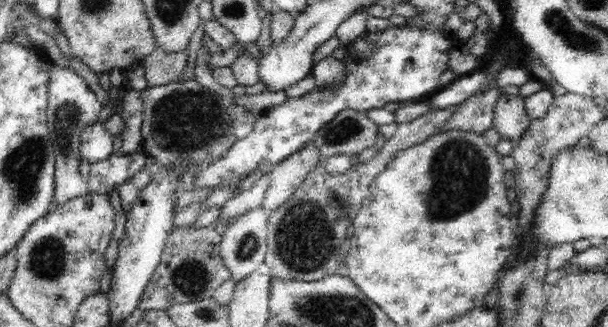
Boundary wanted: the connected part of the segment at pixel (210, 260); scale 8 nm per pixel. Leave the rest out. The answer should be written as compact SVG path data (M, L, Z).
M197 226L172 228L166 238L159 266L153 272L139 300L141 311L166 309L174 304L187 304L191 301L212 298L225 280L231 278L221 257L220 244L222 235L215 226L199 228Z

